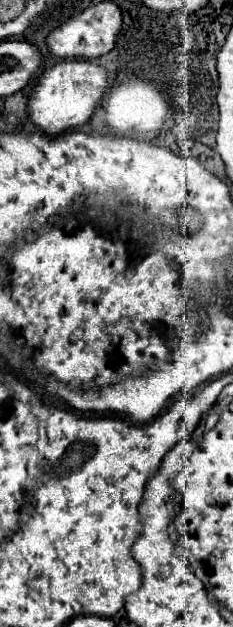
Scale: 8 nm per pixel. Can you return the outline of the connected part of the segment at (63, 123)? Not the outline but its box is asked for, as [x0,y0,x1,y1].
[28,60,106,136]

